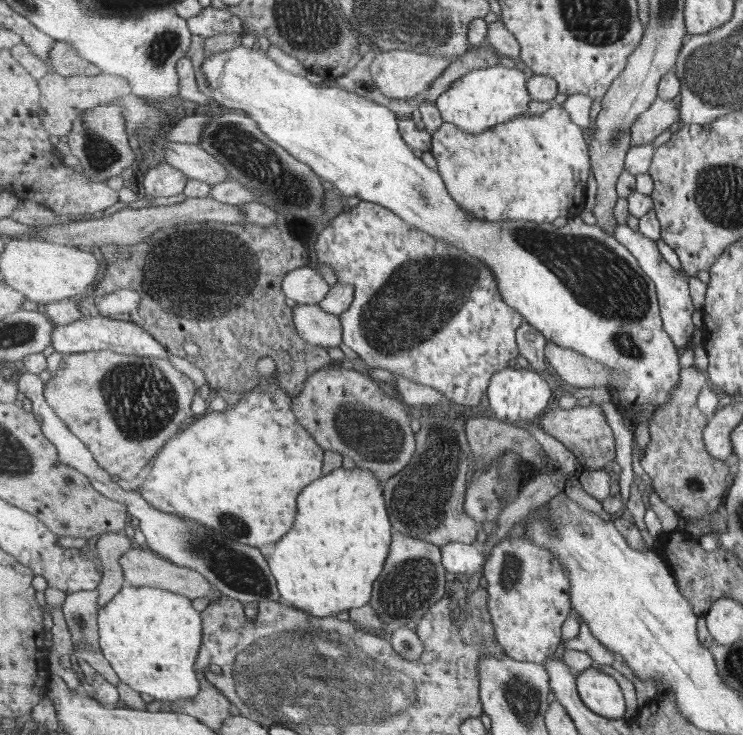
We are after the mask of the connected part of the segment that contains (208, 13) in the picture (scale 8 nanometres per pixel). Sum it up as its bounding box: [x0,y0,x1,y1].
[188,7,245,38]

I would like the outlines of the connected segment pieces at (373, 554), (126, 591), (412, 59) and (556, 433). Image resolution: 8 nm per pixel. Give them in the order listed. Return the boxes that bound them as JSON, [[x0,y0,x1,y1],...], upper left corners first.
[[268,465,394,617],[98,584,204,702],[371,49,455,99],[538,405,615,469]]

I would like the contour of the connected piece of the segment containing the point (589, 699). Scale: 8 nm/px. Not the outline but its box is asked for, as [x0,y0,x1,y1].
[577,666,627,719]

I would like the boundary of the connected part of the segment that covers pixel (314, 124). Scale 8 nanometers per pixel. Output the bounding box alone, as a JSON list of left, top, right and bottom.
[201,45,681,428]

